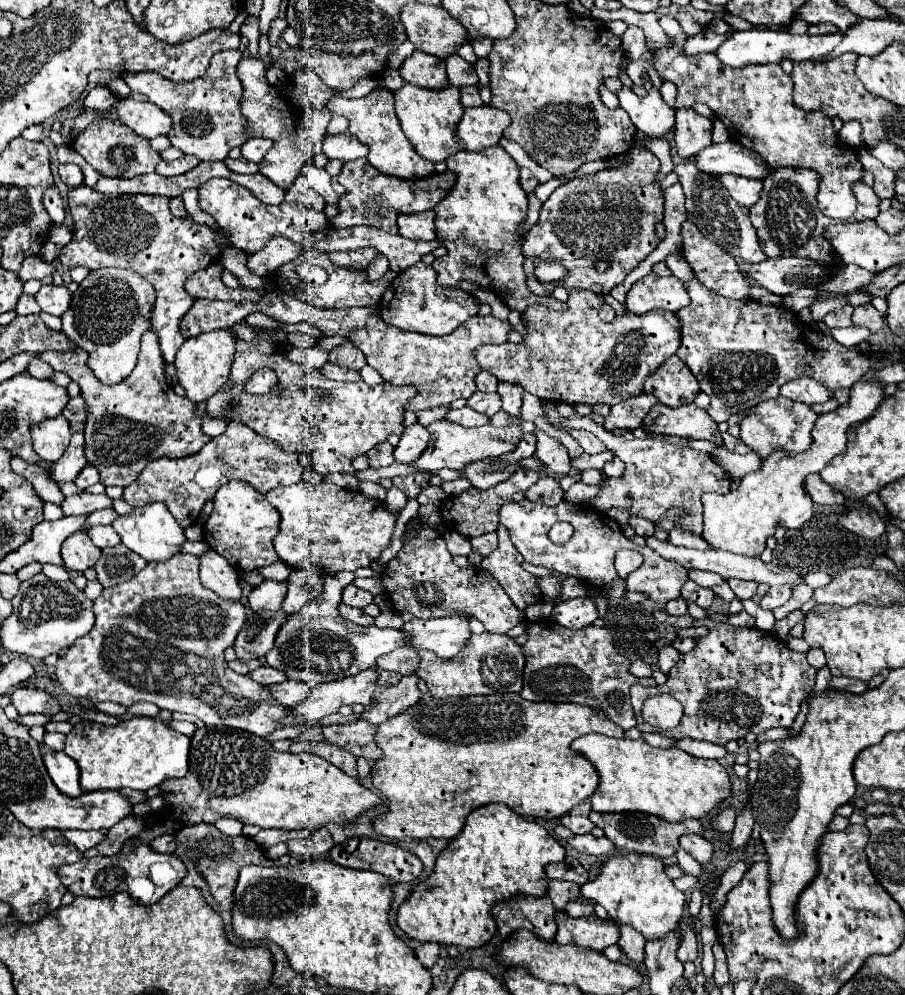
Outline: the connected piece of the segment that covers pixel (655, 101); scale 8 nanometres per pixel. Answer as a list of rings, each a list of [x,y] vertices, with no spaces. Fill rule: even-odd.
[[[657,78],[645,98],[639,98],[627,86],[617,94],[619,104],[629,114],[631,122],[649,138],[667,138],[675,128],[675,110],[661,98],[659,84],[661,80]]]

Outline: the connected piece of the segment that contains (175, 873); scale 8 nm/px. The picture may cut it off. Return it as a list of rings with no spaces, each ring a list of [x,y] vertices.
[[[139,844],[127,856],[117,854],[117,856],[97,856],[97,858],[89,858],[89,860],[81,858],[75,864],[65,864],[59,868],[59,878],[65,884],[65,888],[73,896],[89,896],[89,898],[103,898],[103,896],[115,896],[117,892],[127,892],[127,882],[131,884],[139,876],[145,876],[149,880],[149,884],[153,884],[153,890],[149,894],[143,892],[139,902],[153,904],[183,880],[185,864],[179,858],[175,858],[173,854],[157,854],[147,844]]]

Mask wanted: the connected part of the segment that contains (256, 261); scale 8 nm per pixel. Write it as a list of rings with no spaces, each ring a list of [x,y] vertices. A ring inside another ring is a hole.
[[[279,236],[269,238],[265,250],[249,256],[247,268],[257,276],[269,276],[271,272],[275,272],[285,262],[303,254],[303,250],[305,250],[303,246],[299,246],[297,242],[291,242],[289,238],[279,238]]]

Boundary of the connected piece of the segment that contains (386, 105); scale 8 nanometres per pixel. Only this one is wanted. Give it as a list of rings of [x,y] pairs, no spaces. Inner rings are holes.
[[[377,88],[371,94],[357,98],[357,100],[333,96],[329,100],[327,108],[333,114],[345,116],[349,120],[349,132],[369,148],[367,160],[381,174],[397,176],[403,180],[417,180],[417,178],[427,178],[429,174],[435,174],[435,164],[431,164],[431,162],[427,162],[427,158],[415,154],[415,148],[411,146],[411,142],[407,142],[407,136],[403,134],[399,120],[395,116],[395,110],[393,110],[393,94],[387,88]]]

